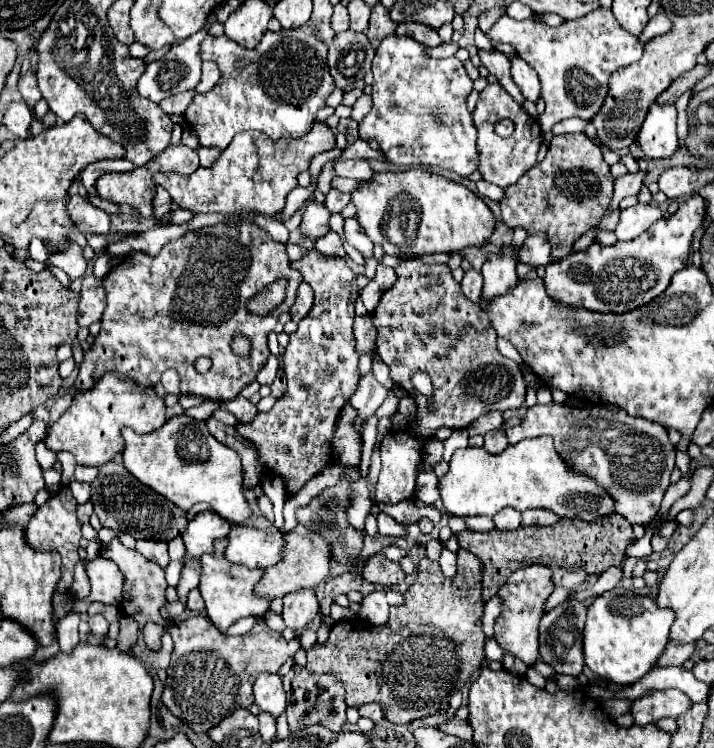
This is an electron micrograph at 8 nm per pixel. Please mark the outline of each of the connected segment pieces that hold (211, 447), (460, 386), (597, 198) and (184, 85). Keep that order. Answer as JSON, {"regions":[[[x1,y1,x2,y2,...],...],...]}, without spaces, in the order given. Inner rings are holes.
{"regions":[[[186,414,172,416,160,430,150,434,136,434,134,430,124,428,122,438,122,462,128,472,182,510,188,510,196,502,208,502,232,524,242,524,250,516,248,502,242,494,240,456,220,444,206,430,204,420,194,420]],[[402,260,402,264,396,268,398,280,396,284,386,290,380,298,378,308,374,310,374,326,378,330,376,338,376,352,382,358,382,362,390,368,390,378,394,384,402,386,418,406,418,420,410,424,406,432,388,432,384,440,380,442,380,460,382,460,382,470,380,470,380,480,376,486,376,502,380,504,398,504,402,500,408,500,414,496,414,486,416,486,416,466,420,464,424,444,436,428,448,426,448,428,466,428,470,426,478,416,498,410,510,410,510,408,520,408,524,404,526,396,526,382,522,378,520,366,504,358,496,350,496,332,488,322,486,312,480,310,478,304,470,302,462,290,460,284,452,278,450,268,446,264,422,264,420,260],[414,372,426,372,432,378,432,398,426,398,424,394,416,392,412,388,412,374]],[[562,134,554,136,546,158,530,168,514,186,508,186,504,190,504,198,500,200,500,210,502,210,502,222,510,228,522,226,530,232,548,232,548,240,552,244,552,256,556,260,566,258,572,252,574,242,588,230,598,226,602,214,606,212,612,192,614,192,614,178,610,176,610,166,604,162,600,148,590,140,586,134]],[[202,28,200,32,196,32,194,36,174,44,160,60,152,62,146,66,144,74,140,76,138,80,138,92,140,96,152,100,152,102,162,102,164,98,172,96,172,94,178,94,178,92,184,92,184,90,190,90,194,88,198,82,200,82,200,56,198,56,198,48,200,48,200,42,206,37,206,28]]]}

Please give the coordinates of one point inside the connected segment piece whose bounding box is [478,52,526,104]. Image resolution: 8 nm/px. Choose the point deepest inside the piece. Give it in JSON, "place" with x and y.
{"place":[498,64]}

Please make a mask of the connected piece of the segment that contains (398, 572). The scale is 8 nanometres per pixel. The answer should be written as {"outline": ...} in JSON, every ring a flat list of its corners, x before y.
{"outline":[[376,554,372,556,366,566,364,566,364,572,362,572,362,578,366,582,372,582,372,584,382,584,382,586,394,586,394,584,400,584,404,580,404,572,400,568,398,562,390,562,386,560,382,554]]}

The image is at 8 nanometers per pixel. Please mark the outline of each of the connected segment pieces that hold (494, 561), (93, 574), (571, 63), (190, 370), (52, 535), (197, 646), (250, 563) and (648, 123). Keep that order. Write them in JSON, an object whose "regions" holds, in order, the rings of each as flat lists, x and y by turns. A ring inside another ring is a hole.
{"regions":[[[608,514,604,518,598,518,594,522,586,520,558,520,558,524,548,526,548,528,516,528,512,532,500,532,500,530,490,530,490,532,472,532,466,530,458,536,458,542,464,550,472,552,474,556,480,558,484,566,484,600,490,600,492,596,498,594,500,586,504,586,504,580,508,576,524,566,532,564,550,564,554,568,562,566,582,566,588,574,602,574,604,570,612,566,624,566,626,562,626,548,632,544,634,532,628,520,620,514]],[[96,558,88,562,86,566,88,578,90,578,90,596,88,600,104,602,112,606,120,606,120,596,124,588,124,574,112,560]],[[598,8,584,18,564,22,558,28,552,28,536,18,538,14,532,14,530,18,518,22,510,16,500,16,492,24,490,32,486,32,486,38,510,44,514,52,536,70,542,86,542,98,546,102,544,114,538,116,544,132,564,118,578,116,592,120,592,116,600,112,604,96,608,96,610,74,620,66,638,62,642,58,644,44,636,36,628,34,606,8]],[[242,220,238,224,216,224,204,226,192,232,186,232,182,238,168,242,158,256,146,254,130,254,120,266,112,268,104,276,104,290,108,298,108,306,102,314,102,330,96,336,94,344,84,352,84,360,80,364,80,374,76,380,78,390,88,390,96,380,100,380,106,372,122,372,124,376,136,380,144,386,154,386,160,382,160,376,172,368,180,376,180,394,186,396,202,396,210,400,232,400,240,394,240,390,256,380,256,372,264,366,270,356,266,336,274,330,280,312,288,312,294,304,298,284,302,282,300,272,290,268,286,258,286,246,272,240,272,236,256,226,250,220],[276,280,288,280,286,298,280,310,268,312,268,316,252,316,248,312,246,302,248,298,256,296,274,284],[242,332,252,340,252,354,248,358,236,358,230,350,230,338],[198,358,210,358,212,368,206,374,196,372]],[[62,486,56,496,52,496,44,506,38,508,34,518,26,526,26,540,34,550,56,550,62,556,62,578,58,580,58,592,68,592,74,566,78,562,78,546,80,546,80,522,76,518,76,500,68,486]],[[190,616,166,628,174,640,168,666,168,680,162,692,164,706,194,732,208,732,238,708,254,704,252,684,260,672,278,672,280,666,300,648,298,638,286,642,280,632,266,626,262,616,244,638,224,636,206,616]],[[232,526,228,538,230,544,226,548,226,558,248,568,266,570,276,564,284,552,284,534,274,526,266,530]],[[652,104,638,132,638,142,648,158,670,160,678,150,676,108,672,104,666,106]]]}

